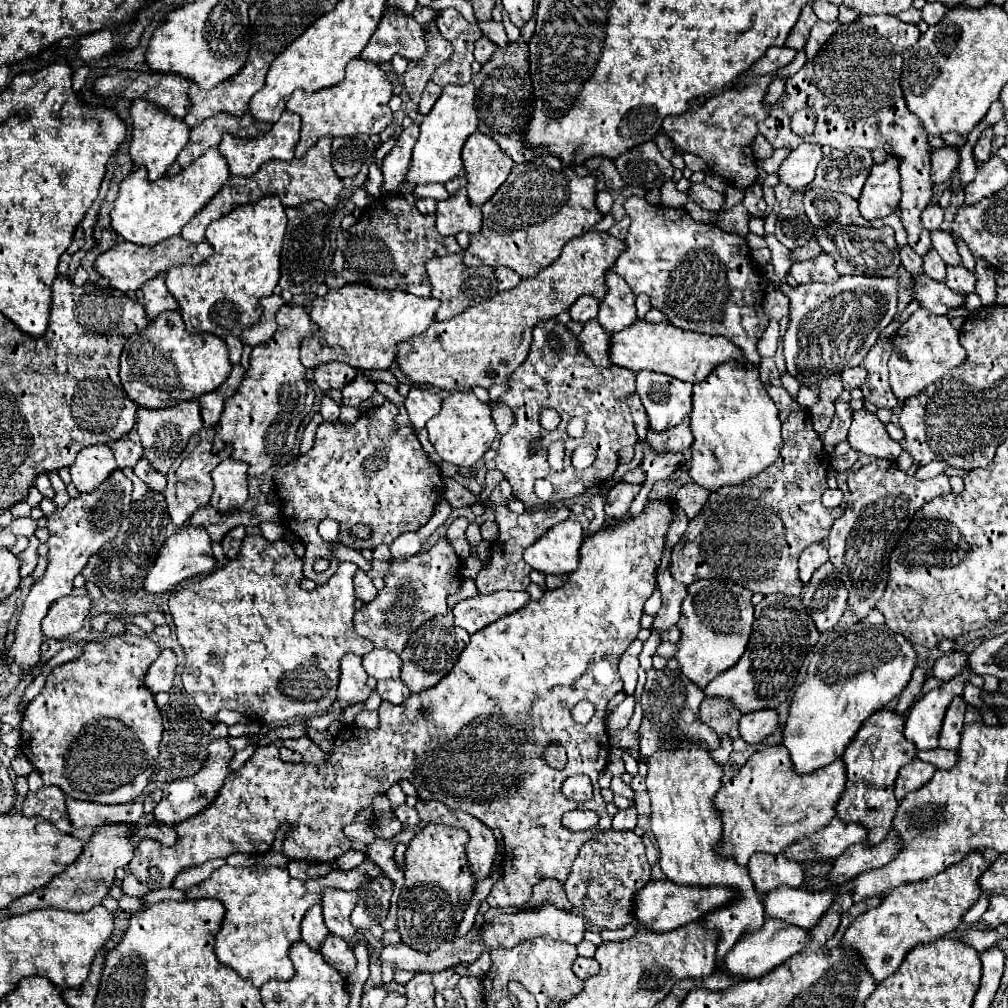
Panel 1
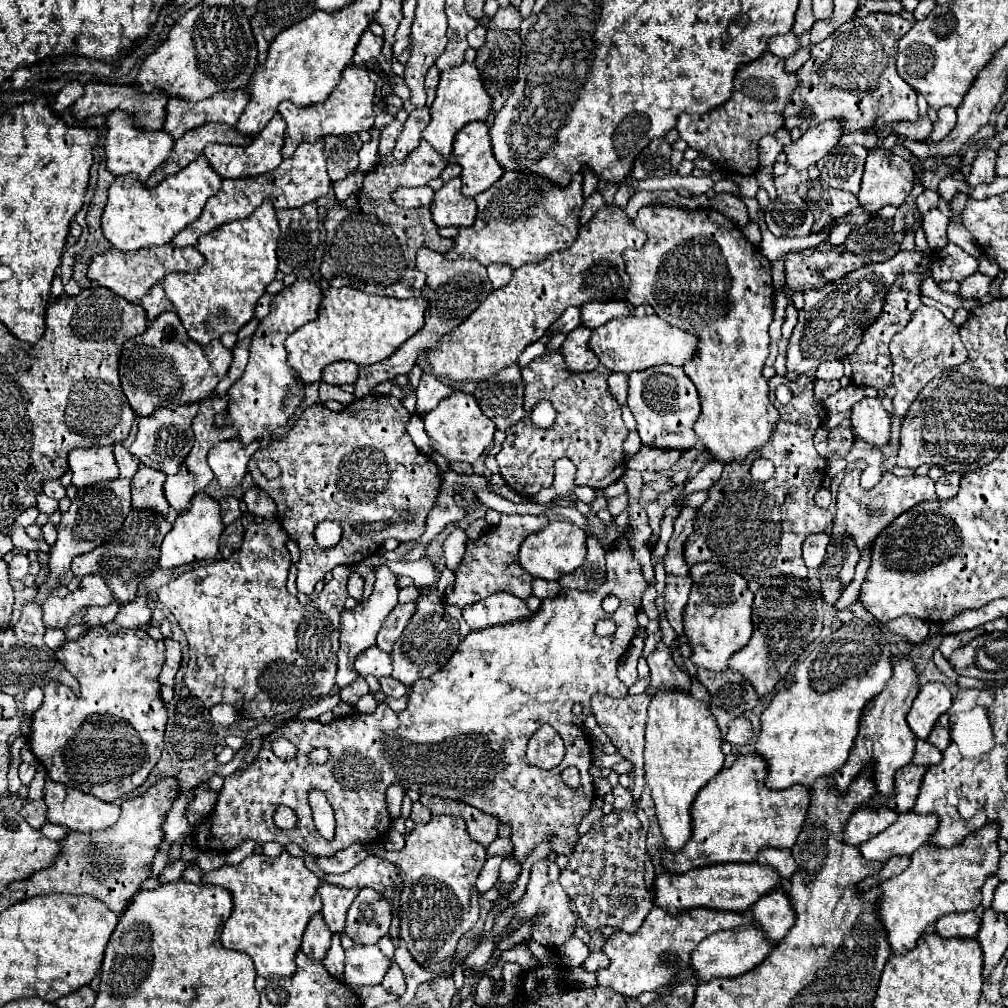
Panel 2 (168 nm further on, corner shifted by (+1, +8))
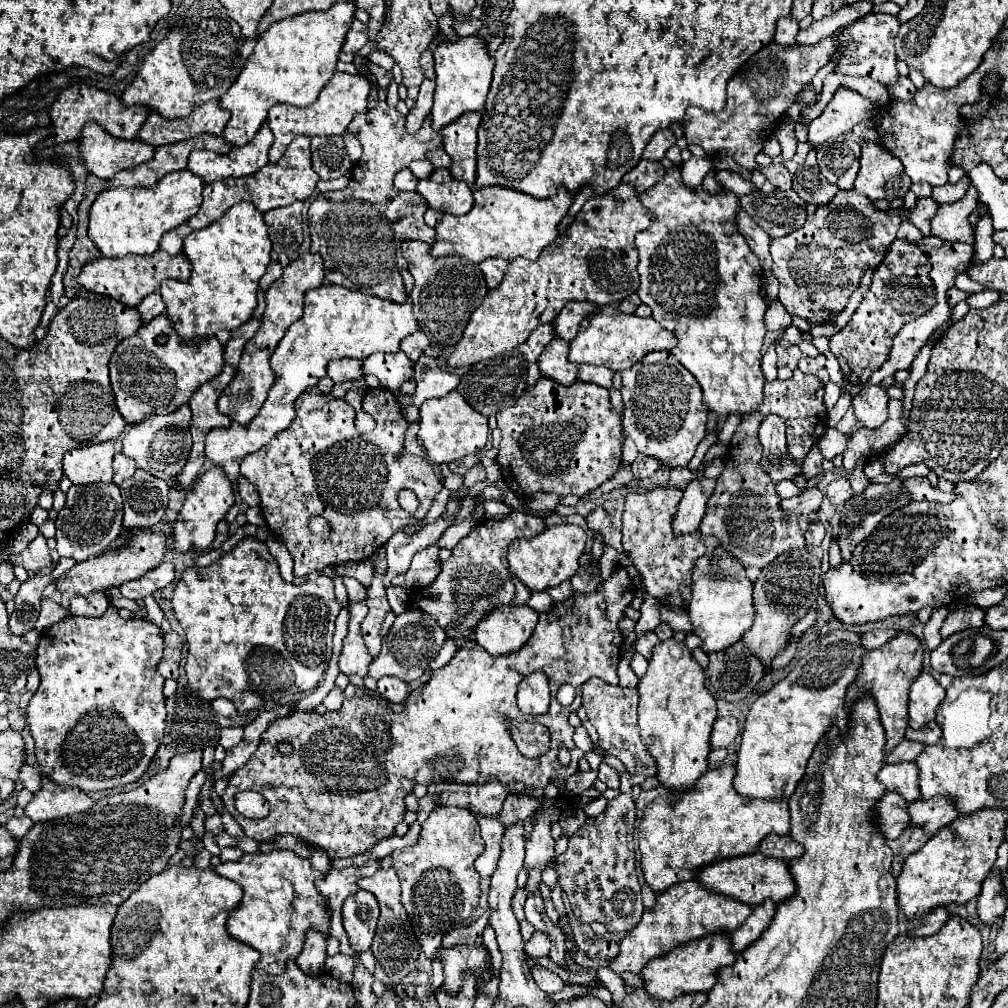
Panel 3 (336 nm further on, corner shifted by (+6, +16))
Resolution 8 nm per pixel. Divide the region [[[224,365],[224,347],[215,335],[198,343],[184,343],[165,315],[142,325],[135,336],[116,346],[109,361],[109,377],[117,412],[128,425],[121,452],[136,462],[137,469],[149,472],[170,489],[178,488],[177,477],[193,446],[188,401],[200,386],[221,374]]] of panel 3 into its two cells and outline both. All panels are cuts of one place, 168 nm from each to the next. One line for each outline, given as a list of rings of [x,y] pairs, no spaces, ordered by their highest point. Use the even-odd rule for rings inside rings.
[[[157,316],[135,336],[122,340],[110,357],[109,377],[117,412],[128,426],[151,414],[171,414],[188,404],[200,386],[221,374],[224,365],[224,347],[215,335],[198,343],[184,343],[168,316]]]
[[[189,404],[178,408],[171,414],[151,414],[139,424],[126,428],[123,439],[124,455],[136,462],[137,469],[149,472],[159,480],[168,484],[171,489],[178,488],[177,477],[187,464],[193,440],[190,434],[191,409]]]

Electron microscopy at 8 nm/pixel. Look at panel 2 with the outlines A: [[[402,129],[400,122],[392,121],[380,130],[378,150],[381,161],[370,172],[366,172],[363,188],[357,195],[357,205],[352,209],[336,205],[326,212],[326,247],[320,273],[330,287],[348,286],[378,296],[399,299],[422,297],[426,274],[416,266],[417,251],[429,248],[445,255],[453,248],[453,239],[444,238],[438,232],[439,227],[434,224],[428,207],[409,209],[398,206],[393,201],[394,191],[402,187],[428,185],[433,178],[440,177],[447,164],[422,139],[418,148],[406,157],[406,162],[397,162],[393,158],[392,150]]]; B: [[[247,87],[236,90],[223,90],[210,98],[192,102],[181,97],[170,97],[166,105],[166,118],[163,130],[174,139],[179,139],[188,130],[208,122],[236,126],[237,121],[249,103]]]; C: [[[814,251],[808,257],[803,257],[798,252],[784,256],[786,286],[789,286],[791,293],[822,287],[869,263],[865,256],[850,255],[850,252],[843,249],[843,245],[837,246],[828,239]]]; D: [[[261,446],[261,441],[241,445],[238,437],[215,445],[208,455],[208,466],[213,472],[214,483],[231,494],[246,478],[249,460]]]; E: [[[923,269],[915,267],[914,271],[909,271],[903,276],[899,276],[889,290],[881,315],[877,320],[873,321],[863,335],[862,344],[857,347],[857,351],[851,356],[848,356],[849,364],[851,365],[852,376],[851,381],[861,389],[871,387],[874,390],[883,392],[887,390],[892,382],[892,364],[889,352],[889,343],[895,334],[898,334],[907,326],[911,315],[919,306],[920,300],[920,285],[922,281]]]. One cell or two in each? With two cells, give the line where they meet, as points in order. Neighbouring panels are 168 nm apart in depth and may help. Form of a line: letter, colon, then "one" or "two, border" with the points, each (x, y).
A: one
B: one
C: one
D: one
E: one

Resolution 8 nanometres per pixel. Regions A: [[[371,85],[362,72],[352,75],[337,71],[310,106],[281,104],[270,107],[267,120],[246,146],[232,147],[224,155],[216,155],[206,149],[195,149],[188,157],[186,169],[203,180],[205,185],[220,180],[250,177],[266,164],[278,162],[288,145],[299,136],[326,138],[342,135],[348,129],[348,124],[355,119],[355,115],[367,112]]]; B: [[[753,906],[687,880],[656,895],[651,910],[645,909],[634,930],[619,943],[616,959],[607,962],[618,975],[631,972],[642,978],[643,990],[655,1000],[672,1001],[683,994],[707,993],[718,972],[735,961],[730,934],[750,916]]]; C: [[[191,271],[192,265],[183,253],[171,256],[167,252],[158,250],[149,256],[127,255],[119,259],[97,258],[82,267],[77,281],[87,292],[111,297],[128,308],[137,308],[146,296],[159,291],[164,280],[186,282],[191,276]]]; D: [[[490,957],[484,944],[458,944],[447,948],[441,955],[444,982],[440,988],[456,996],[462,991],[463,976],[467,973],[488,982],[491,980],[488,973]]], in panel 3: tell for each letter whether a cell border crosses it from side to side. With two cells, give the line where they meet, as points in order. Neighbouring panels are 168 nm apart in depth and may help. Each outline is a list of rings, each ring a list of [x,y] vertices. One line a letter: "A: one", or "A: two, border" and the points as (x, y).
A: two, border (266, 122), (274, 136), (268, 151), (269, 162)
B: two, border (729, 935), (717, 932), (676, 945), (652, 957), (639, 974)
C: one
D: one

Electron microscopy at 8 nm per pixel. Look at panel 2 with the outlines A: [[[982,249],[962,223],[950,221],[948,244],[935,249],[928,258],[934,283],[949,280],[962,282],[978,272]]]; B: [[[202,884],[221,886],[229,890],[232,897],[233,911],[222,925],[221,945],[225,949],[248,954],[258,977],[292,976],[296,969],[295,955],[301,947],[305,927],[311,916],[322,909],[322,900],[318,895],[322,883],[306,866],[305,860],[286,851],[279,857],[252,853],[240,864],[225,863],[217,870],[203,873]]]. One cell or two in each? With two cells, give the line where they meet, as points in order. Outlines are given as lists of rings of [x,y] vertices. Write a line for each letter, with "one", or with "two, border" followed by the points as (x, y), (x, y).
A: two, border (948, 243), (955, 243), (977, 261)
B: one

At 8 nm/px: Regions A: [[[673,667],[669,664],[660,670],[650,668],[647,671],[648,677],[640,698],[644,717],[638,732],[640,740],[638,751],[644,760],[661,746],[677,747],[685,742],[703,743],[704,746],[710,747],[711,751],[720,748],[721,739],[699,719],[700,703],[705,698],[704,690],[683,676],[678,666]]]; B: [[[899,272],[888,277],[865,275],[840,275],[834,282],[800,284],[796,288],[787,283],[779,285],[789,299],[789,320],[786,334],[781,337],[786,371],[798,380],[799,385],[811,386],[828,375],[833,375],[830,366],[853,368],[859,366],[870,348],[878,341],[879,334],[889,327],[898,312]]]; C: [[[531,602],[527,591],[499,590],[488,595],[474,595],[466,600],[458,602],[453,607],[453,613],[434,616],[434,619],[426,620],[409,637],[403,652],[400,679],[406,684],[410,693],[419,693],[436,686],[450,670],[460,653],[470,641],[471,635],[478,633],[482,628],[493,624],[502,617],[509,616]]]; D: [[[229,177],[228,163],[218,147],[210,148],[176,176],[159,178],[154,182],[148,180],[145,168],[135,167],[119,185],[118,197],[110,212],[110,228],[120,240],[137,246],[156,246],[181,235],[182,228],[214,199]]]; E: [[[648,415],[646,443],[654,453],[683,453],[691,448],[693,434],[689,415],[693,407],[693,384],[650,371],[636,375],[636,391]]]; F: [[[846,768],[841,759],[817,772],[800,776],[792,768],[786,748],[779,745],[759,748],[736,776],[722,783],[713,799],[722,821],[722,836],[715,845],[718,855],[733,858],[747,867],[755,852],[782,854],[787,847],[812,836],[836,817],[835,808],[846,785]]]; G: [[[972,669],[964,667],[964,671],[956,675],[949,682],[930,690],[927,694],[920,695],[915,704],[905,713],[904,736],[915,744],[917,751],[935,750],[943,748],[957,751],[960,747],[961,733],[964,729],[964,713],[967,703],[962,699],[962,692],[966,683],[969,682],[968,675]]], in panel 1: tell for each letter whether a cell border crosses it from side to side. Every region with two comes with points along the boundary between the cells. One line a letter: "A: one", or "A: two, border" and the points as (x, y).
A: one
B: one
C: two, border (453, 613), (454, 622), (470, 635)
D: one
E: two, border (688, 417), (674, 427), (663, 431), (649, 431)
F: one
G: two, border (960, 695), (949, 703), (943, 715), (937, 735), (939, 747)

